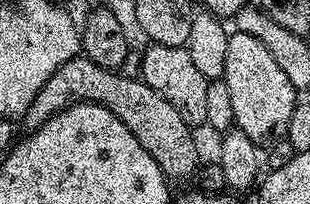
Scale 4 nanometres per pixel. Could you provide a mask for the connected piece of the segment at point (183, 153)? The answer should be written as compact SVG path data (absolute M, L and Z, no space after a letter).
M82 55L67 60L37 93L37 98L23 113L21 123L30 131L44 125L55 113L72 104L72 101L96 101L117 114L129 127L129 131L133 131L141 147L149 152L168 180L189 178L195 171L192 128L159 92L153 91L140 78L131 79L121 74L105 69Z

